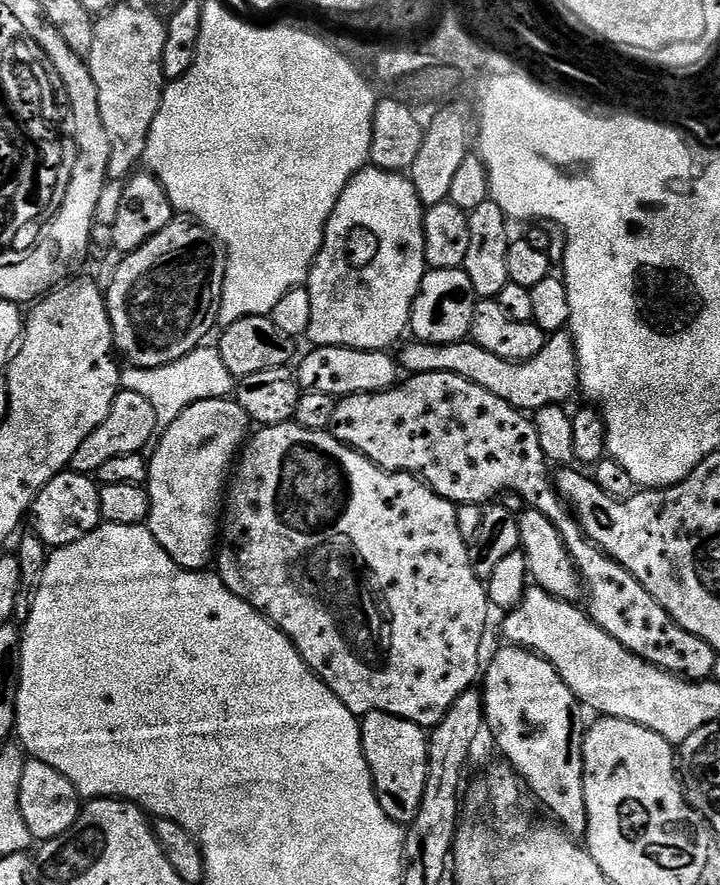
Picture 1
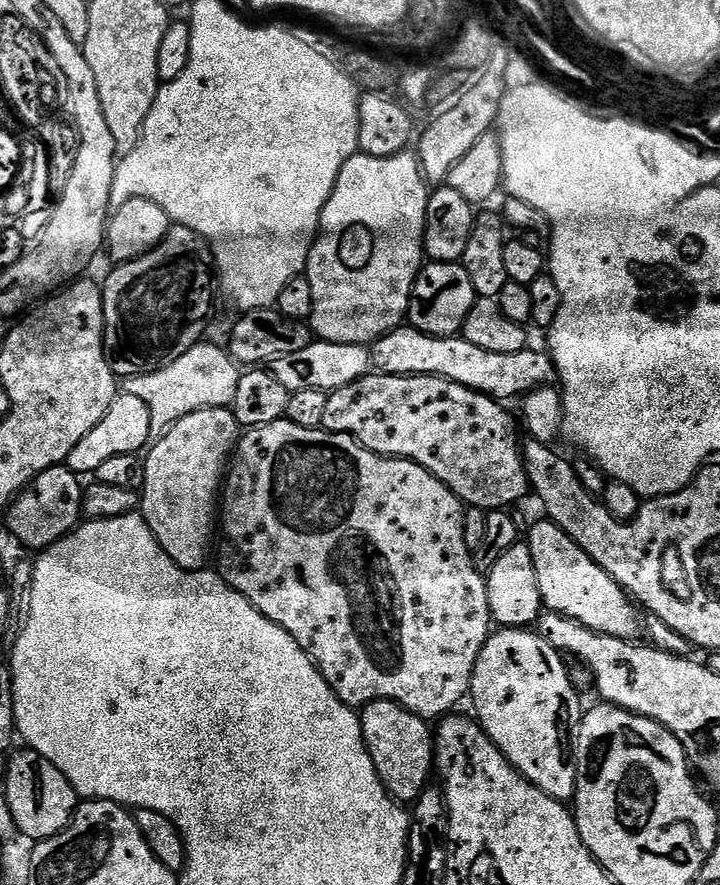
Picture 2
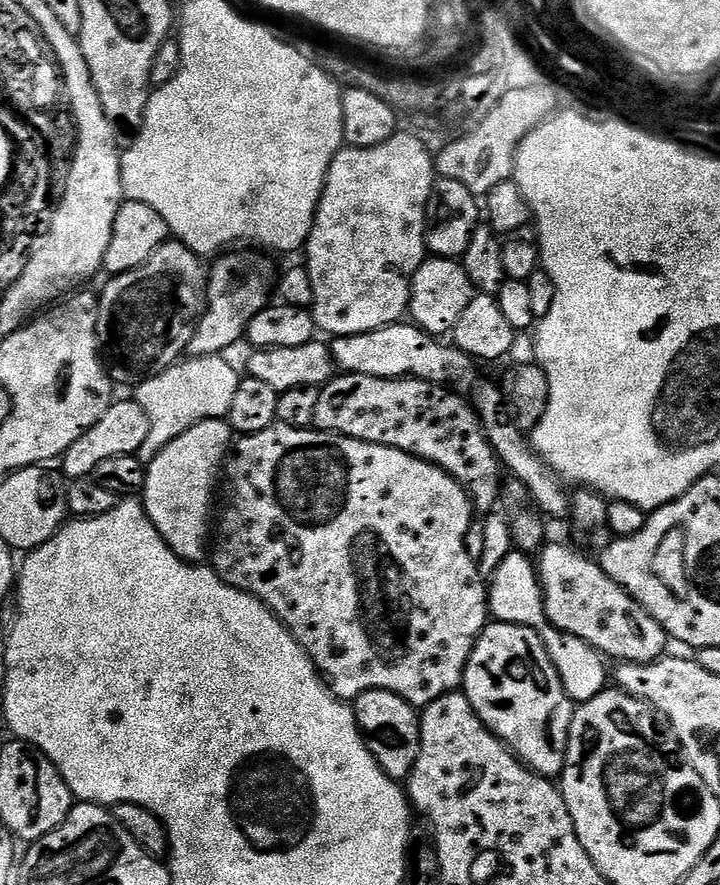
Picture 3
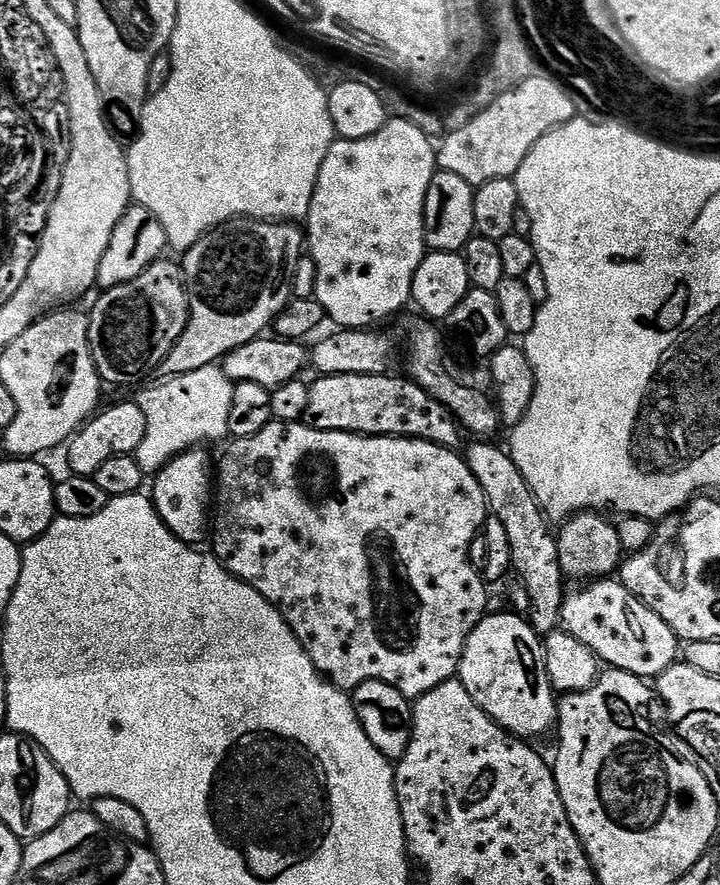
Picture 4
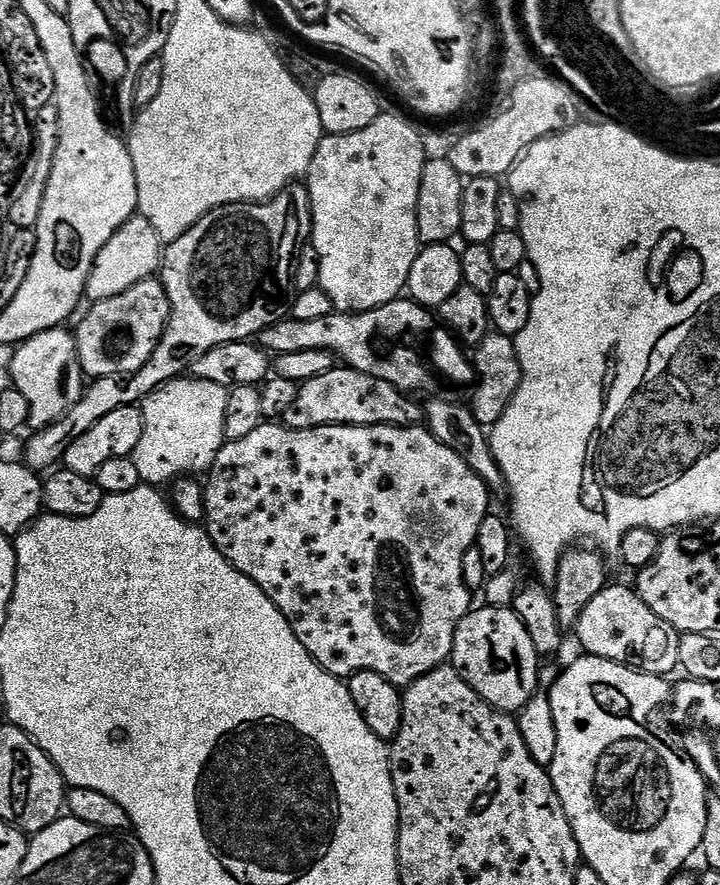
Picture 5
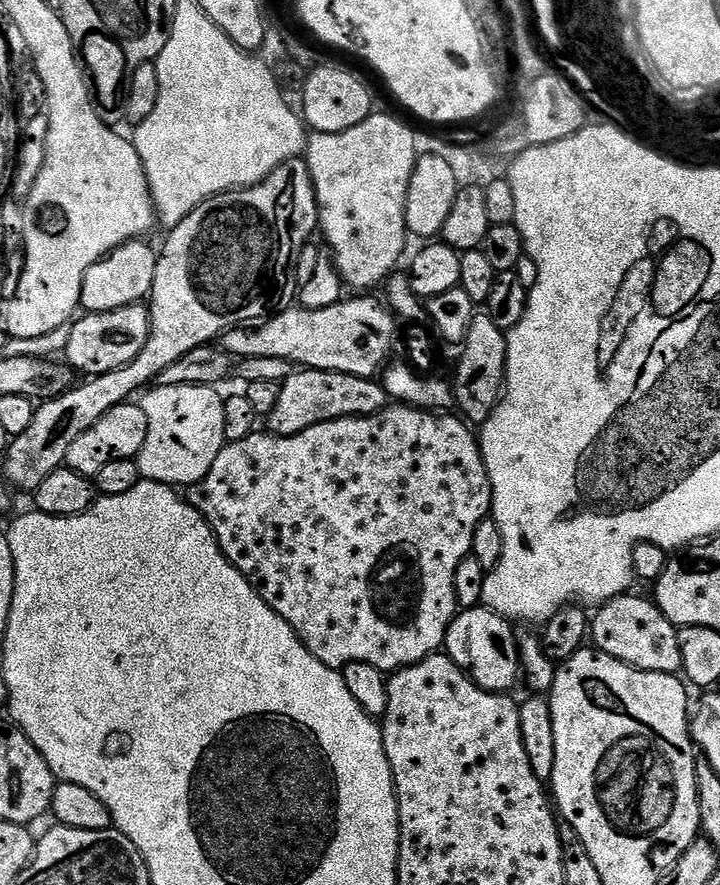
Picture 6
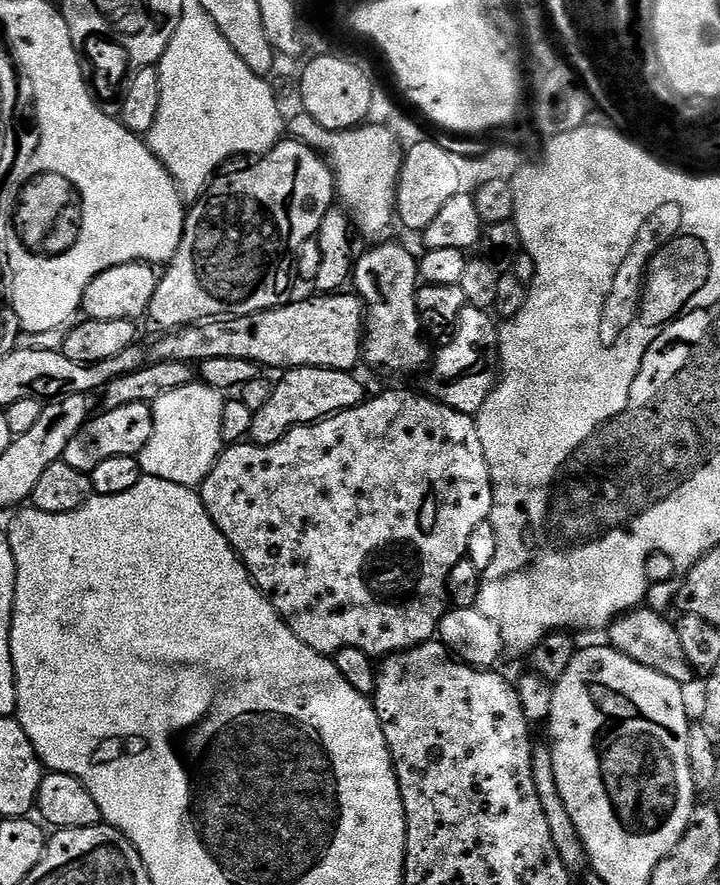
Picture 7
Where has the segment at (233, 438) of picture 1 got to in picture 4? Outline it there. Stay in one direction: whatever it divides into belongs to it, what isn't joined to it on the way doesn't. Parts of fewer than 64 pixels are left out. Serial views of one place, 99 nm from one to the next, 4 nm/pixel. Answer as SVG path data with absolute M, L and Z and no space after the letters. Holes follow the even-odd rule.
M203 447L184 452L170 461L161 472L155 473L156 485L150 491L162 522L182 542L203 545L210 532L210 505L214 500L214 464L208 461Z

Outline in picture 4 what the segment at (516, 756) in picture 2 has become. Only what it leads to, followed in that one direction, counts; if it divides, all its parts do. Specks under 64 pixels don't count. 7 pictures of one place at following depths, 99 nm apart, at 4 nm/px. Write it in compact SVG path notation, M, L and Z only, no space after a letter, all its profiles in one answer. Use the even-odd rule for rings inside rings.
M500 612L497 616L493 614L485 615L484 619L478 622L478 626L474 626L472 633L466 638L466 646L462 650L462 658L460 659L460 670L458 673L458 679L462 682L462 686L466 686L466 690L470 694L470 698L474 698L474 702L478 702L478 706L483 712L494 721L496 724L501 724L508 732L511 732L513 736L519 736L521 738L532 738L528 736L544 736L548 731L553 731L554 725L558 720L558 696L553 691L551 686L551 680L547 676L546 670L546 658L544 657L544 640L537 636L532 625L528 623L527 619L523 615L513 614L511 616L508 612Z

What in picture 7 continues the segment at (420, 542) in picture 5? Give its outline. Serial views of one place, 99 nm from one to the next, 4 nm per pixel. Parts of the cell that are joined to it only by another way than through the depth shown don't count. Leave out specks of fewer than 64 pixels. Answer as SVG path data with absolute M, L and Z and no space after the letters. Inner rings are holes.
M384 392L373 400L372 397L365 399L364 403L344 412L335 412L316 424L292 428L273 444L229 444L221 451L210 474L206 474L199 484L198 491L214 526L218 526L221 534L228 539L228 545L244 561L252 583L264 593L299 640L306 642L310 650L327 657L343 648L357 648L367 656L383 658L429 643L437 635L440 620L449 603L450 570L454 570L459 560L467 557L468 539L474 526L489 519L492 514L492 475L478 438L475 419L427 395L415 396L412 392Z

